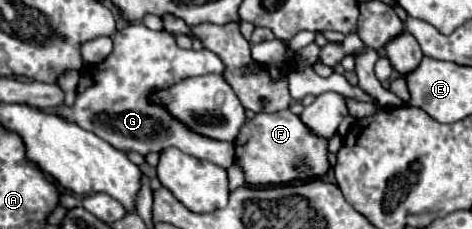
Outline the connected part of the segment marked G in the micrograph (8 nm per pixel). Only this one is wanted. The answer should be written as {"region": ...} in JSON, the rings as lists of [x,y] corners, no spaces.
{"region":[[[134,22],[114,34],[112,52],[106,56],[106,60],[92,66],[92,86],[76,96],[74,106],[60,104],[54,108],[54,114],[78,124],[88,132],[94,132],[120,152],[138,152],[146,156],[150,152],[162,152],[174,146],[194,158],[208,160],[220,168],[230,168],[234,164],[232,142],[212,140],[190,130],[162,104],[150,100],[156,90],[168,88],[188,76],[210,73],[224,73],[222,60],[214,52],[206,48],[200,52],[178,48],[174,36],[166,30],[150,30],[142,22]]]}

